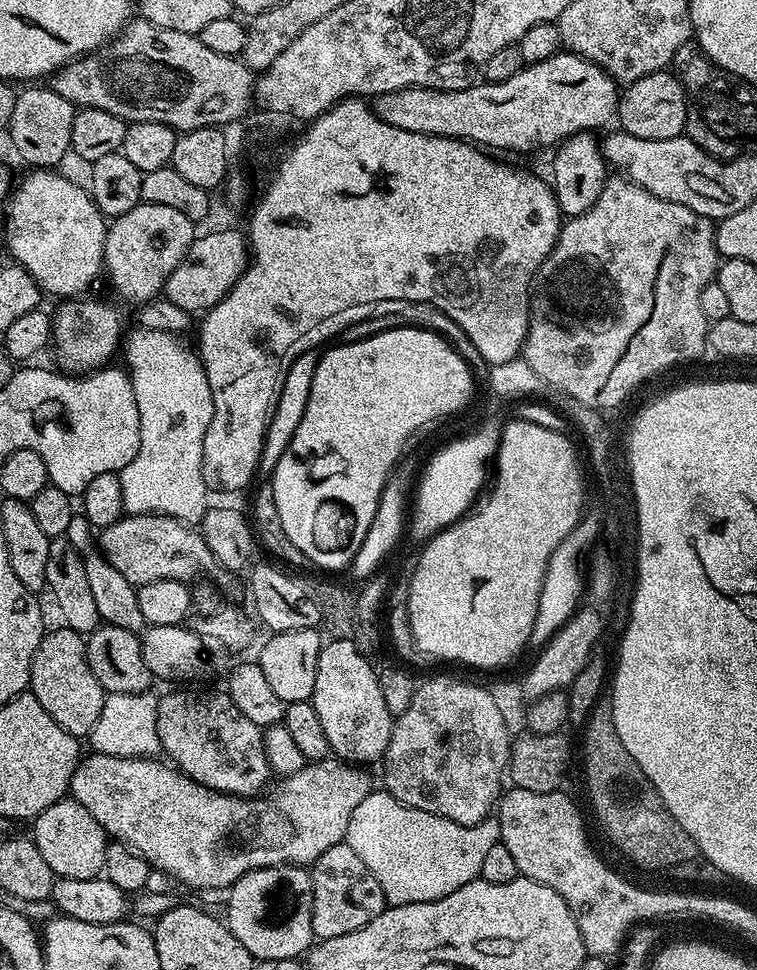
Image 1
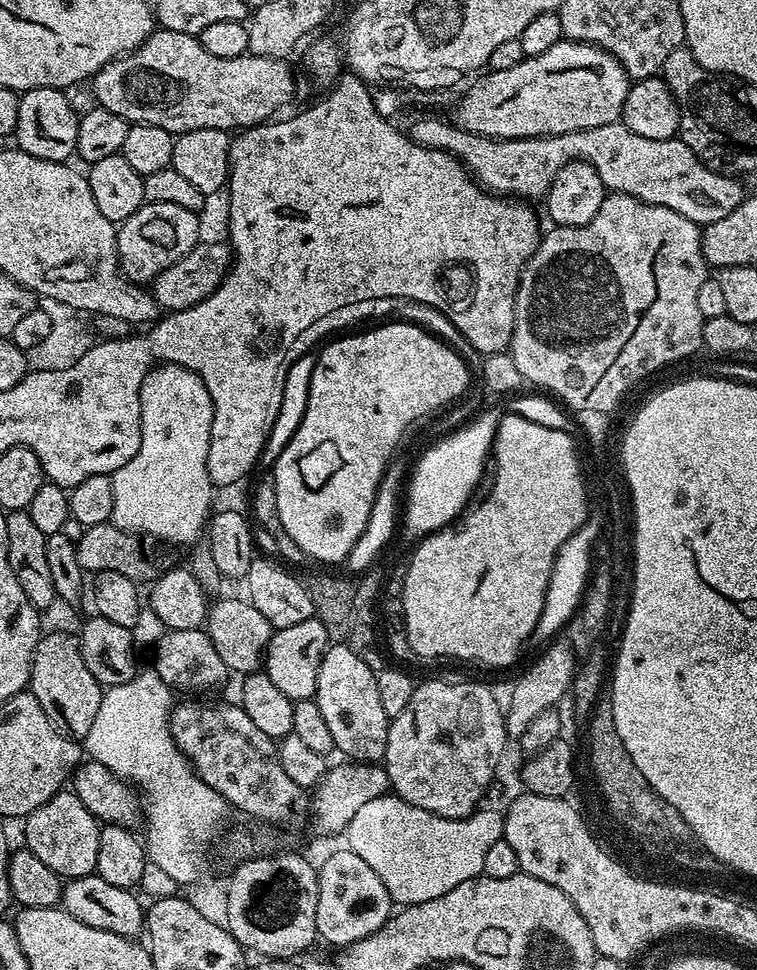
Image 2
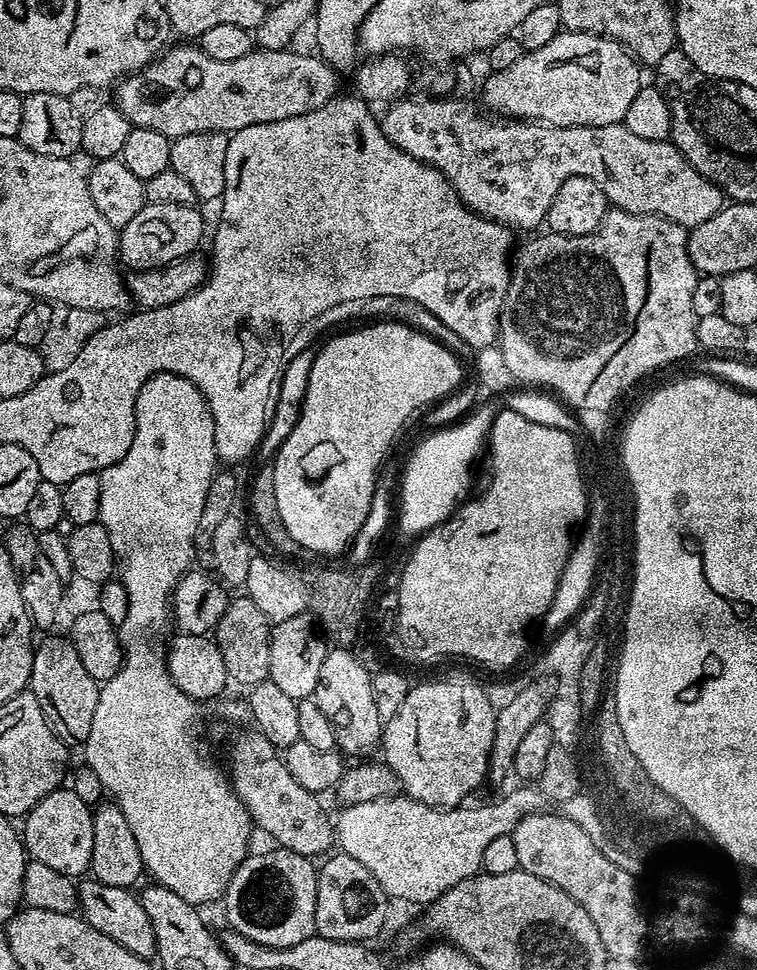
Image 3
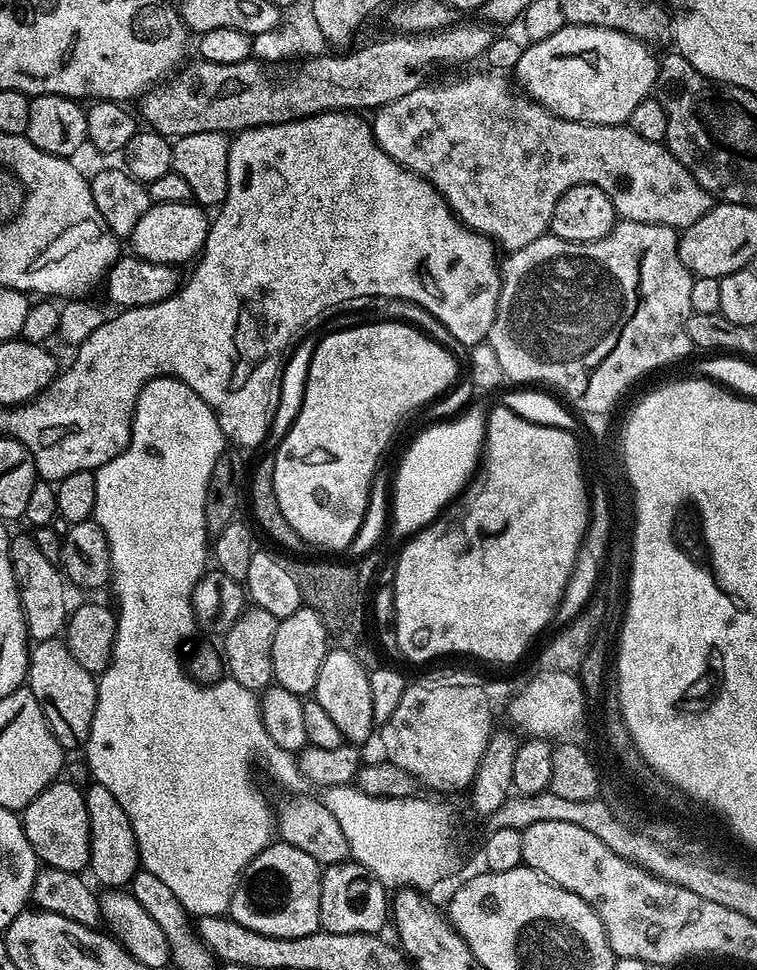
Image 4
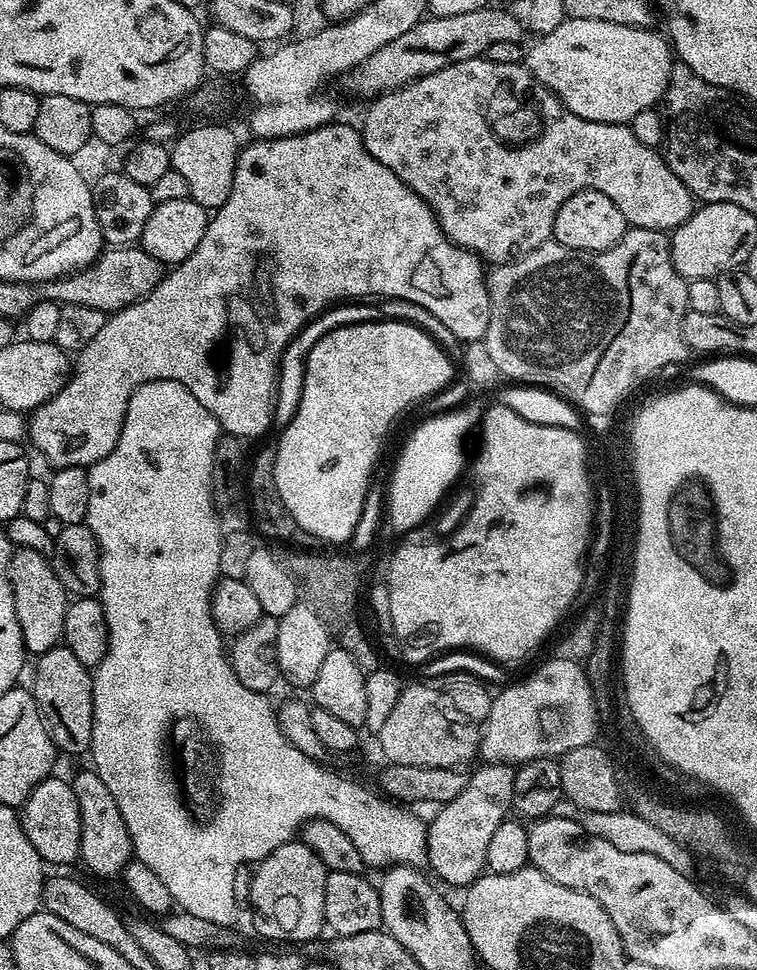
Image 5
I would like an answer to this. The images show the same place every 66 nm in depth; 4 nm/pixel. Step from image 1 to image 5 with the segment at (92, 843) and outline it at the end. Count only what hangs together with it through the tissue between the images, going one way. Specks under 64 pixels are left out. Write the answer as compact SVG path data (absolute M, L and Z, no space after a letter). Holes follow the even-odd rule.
M53 774L47 776L42 782L38 782L38 786L34 786L34 790L28 795L26 802L19 809L18 815L26 838L30 838L30 846L34 846L34 850L38 850L38 854L45 865L72 863L75 865L79 861L82 820L78 810L78 798L74 798L74 790L67 779L63 780L59 774Z

